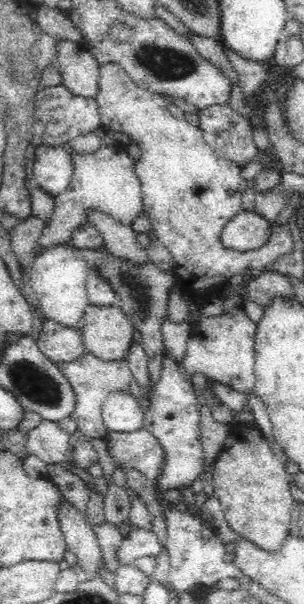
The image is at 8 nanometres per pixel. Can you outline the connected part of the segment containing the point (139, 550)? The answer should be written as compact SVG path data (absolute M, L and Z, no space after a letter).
M131 528L131 534L121 544L119 560L123 566L133 566L139 558L145 558L145 556L157 558L161 554L161 550L163 548L161 548L155 532L143 530L143 528Z

